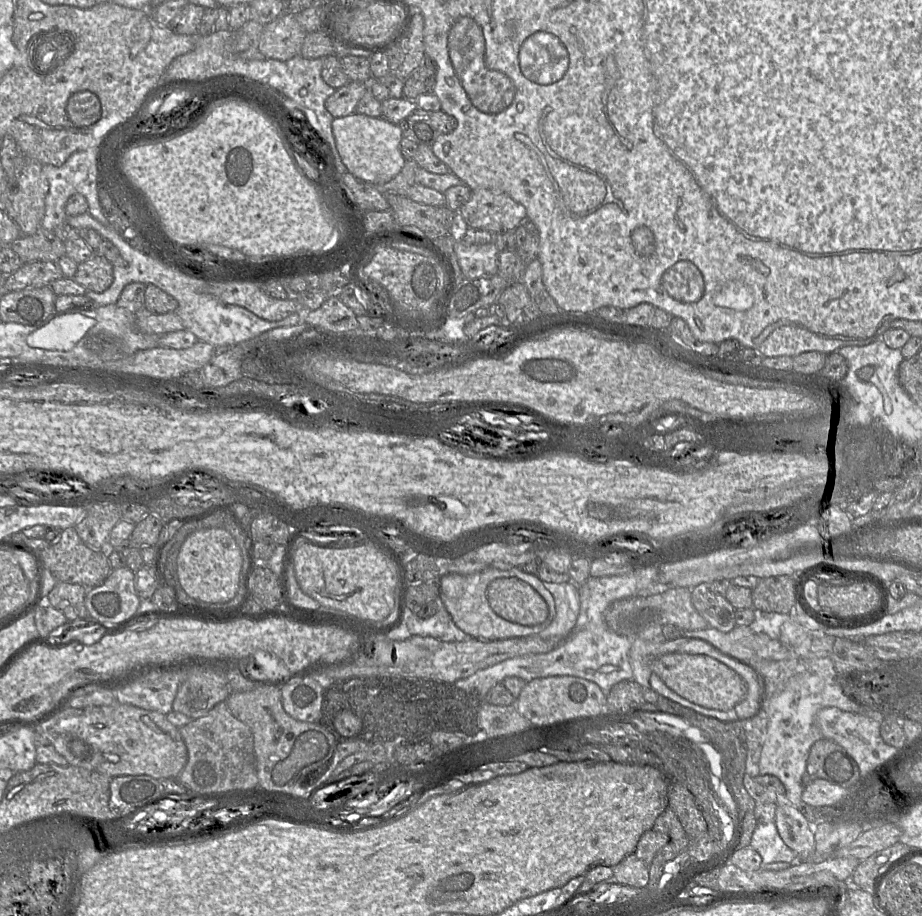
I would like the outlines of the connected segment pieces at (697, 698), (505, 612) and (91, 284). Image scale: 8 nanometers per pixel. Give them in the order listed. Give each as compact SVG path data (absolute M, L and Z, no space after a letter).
M667 653L652 662L652 673L658 675L668 688L684 699L707 709L729 711L739 704L747 694L747 686L743 679L732 669L720 661L699 654Z
M497 578L487 588L487 600L501 618L535 626L548 617L548 607L540 594L519 578Z
M95 254L91 259L78 264L73 279L87 291L104 292L114 280L113 264L105 257Z

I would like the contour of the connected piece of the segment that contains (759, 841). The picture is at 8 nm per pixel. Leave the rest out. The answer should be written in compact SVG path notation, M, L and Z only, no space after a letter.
M774 822L758 823L749 846L760 854L763 864L797 862L797 854L783 842Z

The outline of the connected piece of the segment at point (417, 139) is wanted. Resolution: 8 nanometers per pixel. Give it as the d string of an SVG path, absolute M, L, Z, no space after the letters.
M417 108L398 125L403 137L418 145L432 146L439 136L455 130L457 121L442 110L426 111Z

